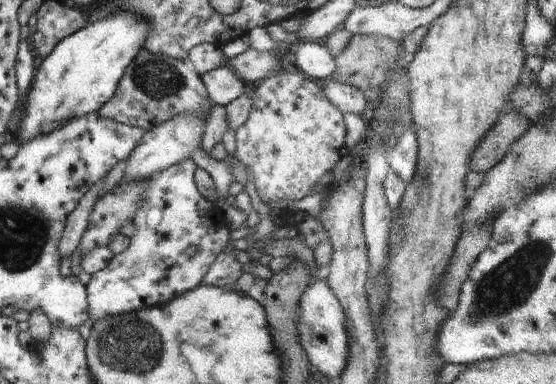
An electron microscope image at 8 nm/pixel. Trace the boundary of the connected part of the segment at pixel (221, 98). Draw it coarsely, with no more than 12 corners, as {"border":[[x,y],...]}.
{"border":[[228,64],[200,74],[214,105],[224,107],[244,93]]}

